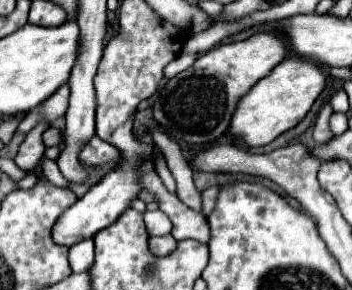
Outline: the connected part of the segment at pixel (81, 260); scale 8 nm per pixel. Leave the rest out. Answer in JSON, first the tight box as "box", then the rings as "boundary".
{"box":[70,239,94,273],"boundary":[[[92,239],[80,241],[70,247],[70,267],[74,273],[88,271],[92,263],[94,263],[94,241]]]}

